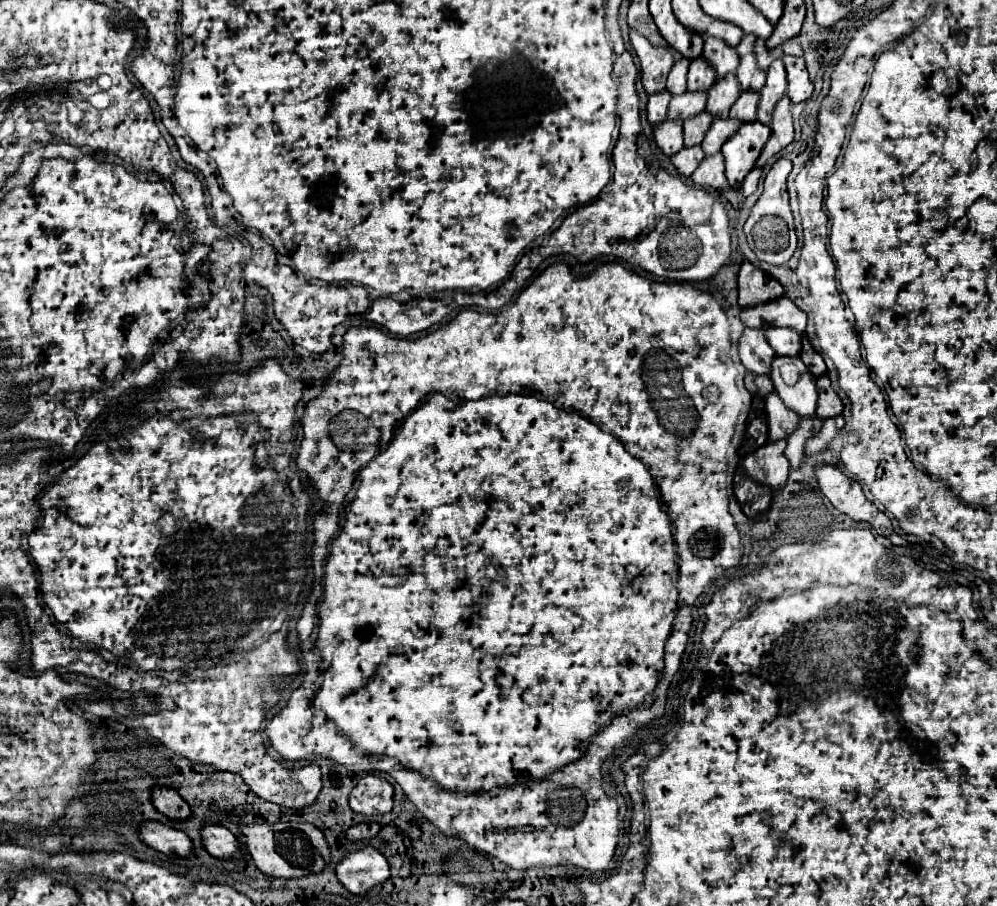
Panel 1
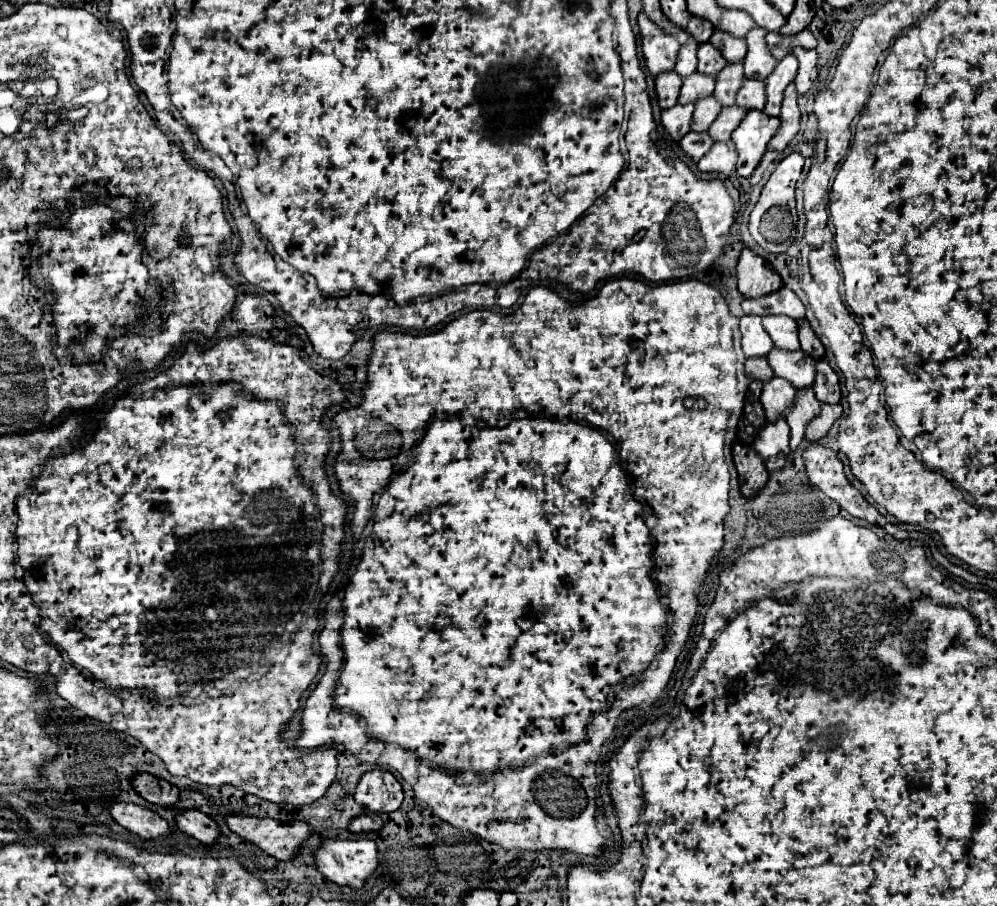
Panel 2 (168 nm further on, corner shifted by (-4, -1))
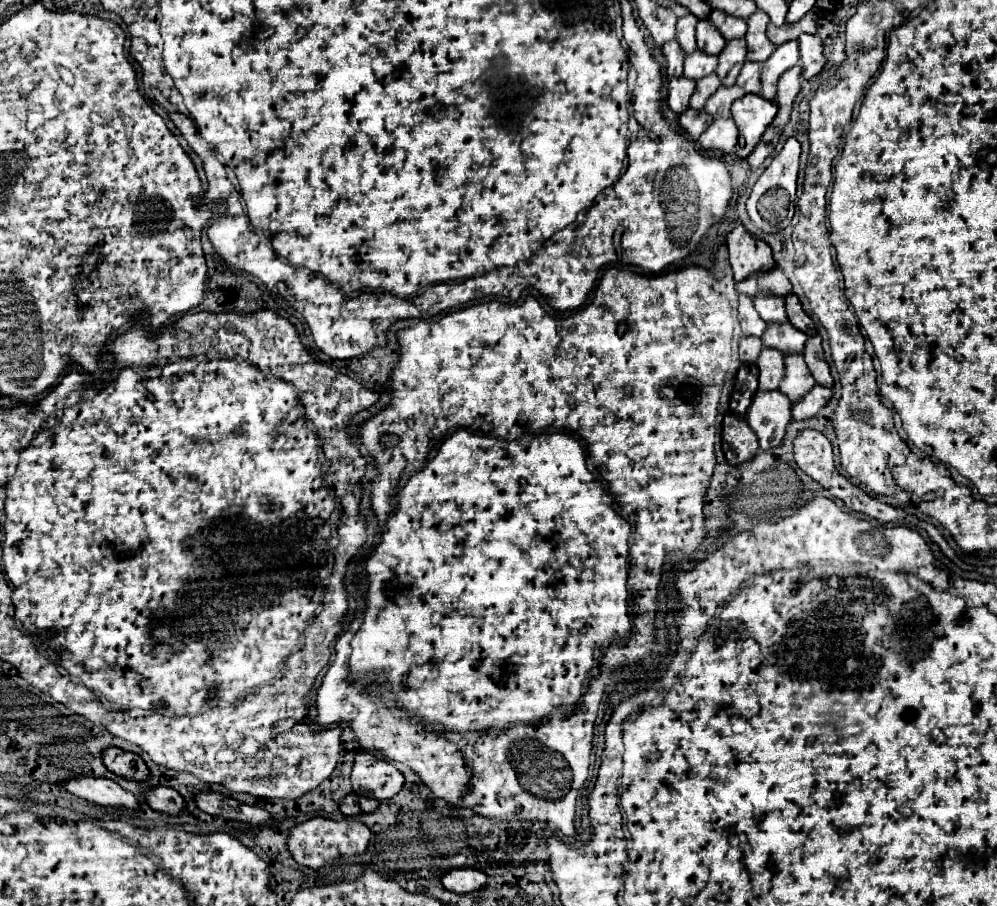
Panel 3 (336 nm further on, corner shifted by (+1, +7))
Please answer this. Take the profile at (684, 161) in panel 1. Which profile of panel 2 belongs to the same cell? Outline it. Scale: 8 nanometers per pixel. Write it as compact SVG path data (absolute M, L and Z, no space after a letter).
M689 132L681 142L679 142L681 150L697 164L697 160L701 160L701 156L705 156L705 152L709 152L709 148L713 146L713 140L707 132Z

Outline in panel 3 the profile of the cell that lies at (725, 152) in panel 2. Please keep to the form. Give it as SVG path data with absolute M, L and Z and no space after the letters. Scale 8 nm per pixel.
M716 118L698 138L698 142L704 150L720 150L724 154L734 152L736 140L738 140L738 128L732 118L728 118L728 120Z

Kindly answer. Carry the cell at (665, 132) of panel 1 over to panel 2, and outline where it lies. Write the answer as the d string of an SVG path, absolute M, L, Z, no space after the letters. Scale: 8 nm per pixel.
M693 104L673 106L669 110L663 110L661 124L675 142L679 142L691 130L691 114L693 114Z

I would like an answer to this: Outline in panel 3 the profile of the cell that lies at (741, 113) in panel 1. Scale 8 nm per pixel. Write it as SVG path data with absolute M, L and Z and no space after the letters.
M746 62L736 84L750 94L760 94L760 64L758 62Z

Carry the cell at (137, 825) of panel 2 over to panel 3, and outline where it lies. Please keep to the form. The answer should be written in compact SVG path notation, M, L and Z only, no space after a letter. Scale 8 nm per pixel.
M76 776L72 780L66 780L62 786L72 794L102 806L126 806L126 808L138 806L136 798L130 792L122 790L114 780L108 780L108 778Z

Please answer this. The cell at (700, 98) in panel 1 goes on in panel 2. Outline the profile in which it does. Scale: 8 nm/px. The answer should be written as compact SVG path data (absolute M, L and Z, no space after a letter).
M691 74L689 78L683 80L681 94L679 94L679 104L695 104L697 100L713 94L715 78L713 76L703 76L703 74Z

